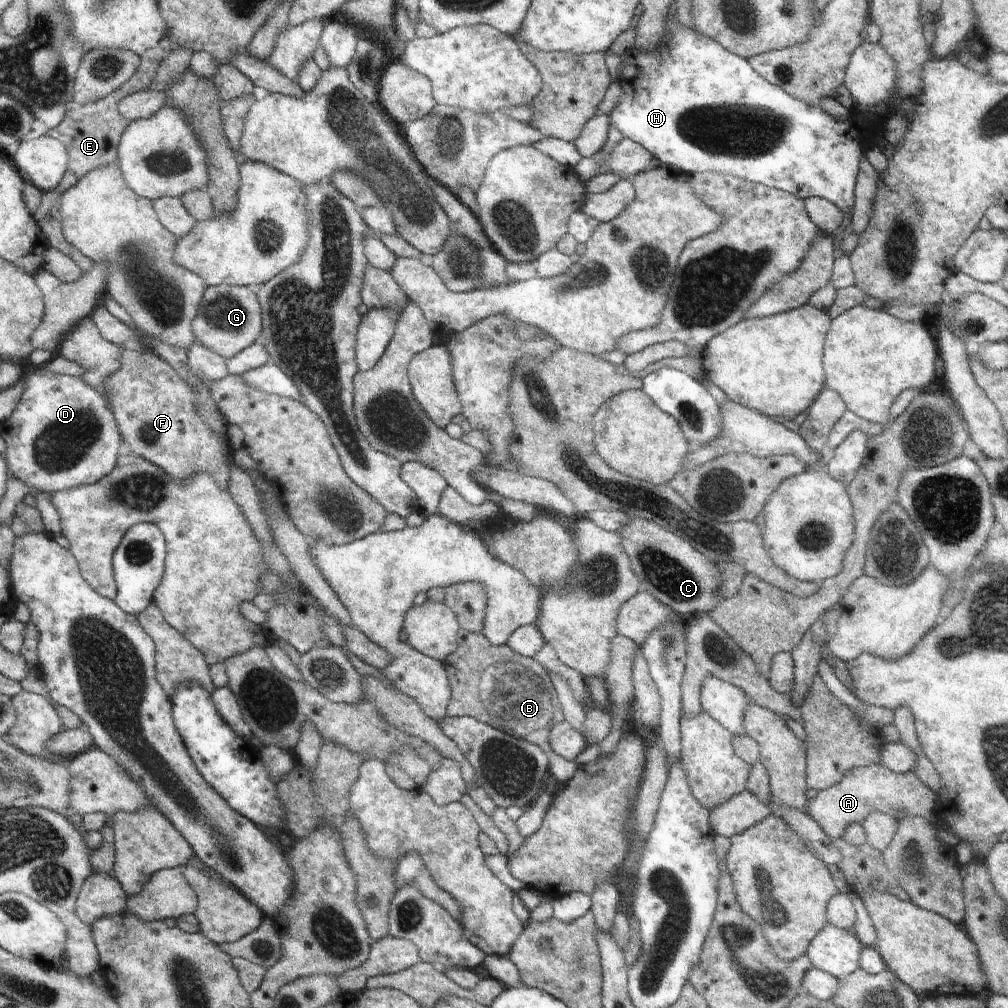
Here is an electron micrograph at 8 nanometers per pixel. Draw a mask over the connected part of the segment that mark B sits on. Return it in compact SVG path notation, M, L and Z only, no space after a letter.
M458 629L456 642L458 650L442 661L451 688L447 716L474 717L500 732L539 746L548 757L549 774L559 784L568 782L576 774L578 764L558 756L549 743L552 728L565 721L549 672L533 657L522 656L507 644L490 644L482 633Z

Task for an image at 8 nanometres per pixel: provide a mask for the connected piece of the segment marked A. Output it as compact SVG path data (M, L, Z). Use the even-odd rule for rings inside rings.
M878 763L852 768L838 784L818 791L817 796L808 804L808 812L830 838L839 839L843 838L850 824L862 824L864 818L872 812L887 814L898 822L908 816L917 816L938 826L941 820L934 814L937 801L936 792L920 781L913 771L896 773Z

